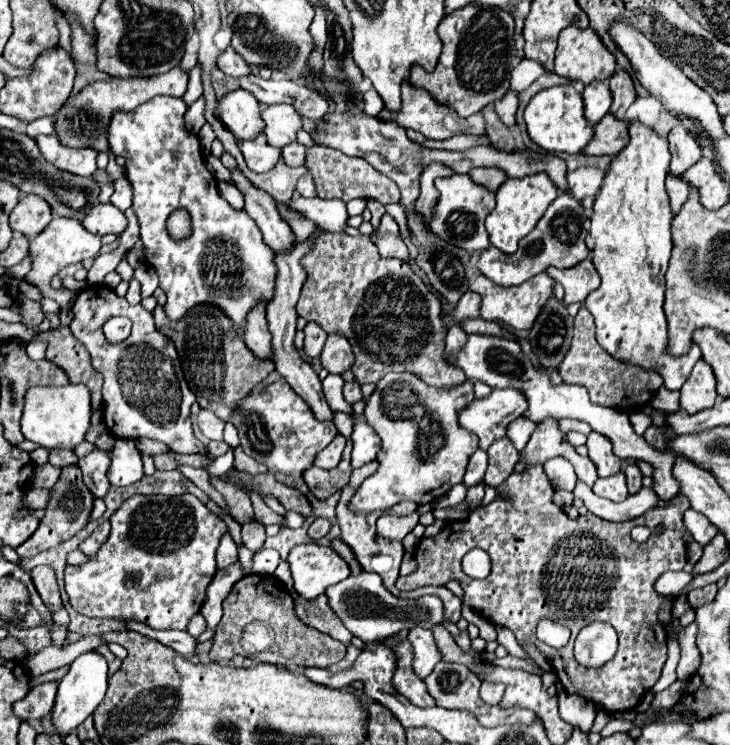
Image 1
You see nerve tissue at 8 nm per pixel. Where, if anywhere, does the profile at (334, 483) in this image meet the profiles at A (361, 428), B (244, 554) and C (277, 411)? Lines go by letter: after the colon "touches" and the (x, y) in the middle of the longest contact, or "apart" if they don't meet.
A: touches (350, 454)
B: apart
C: touches (305, 480)

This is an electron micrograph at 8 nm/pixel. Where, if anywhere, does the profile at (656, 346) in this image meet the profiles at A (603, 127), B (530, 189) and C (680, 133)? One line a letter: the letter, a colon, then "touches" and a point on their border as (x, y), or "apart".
A: touches (627, 142)
B: apart
C: touches (670, 155)

